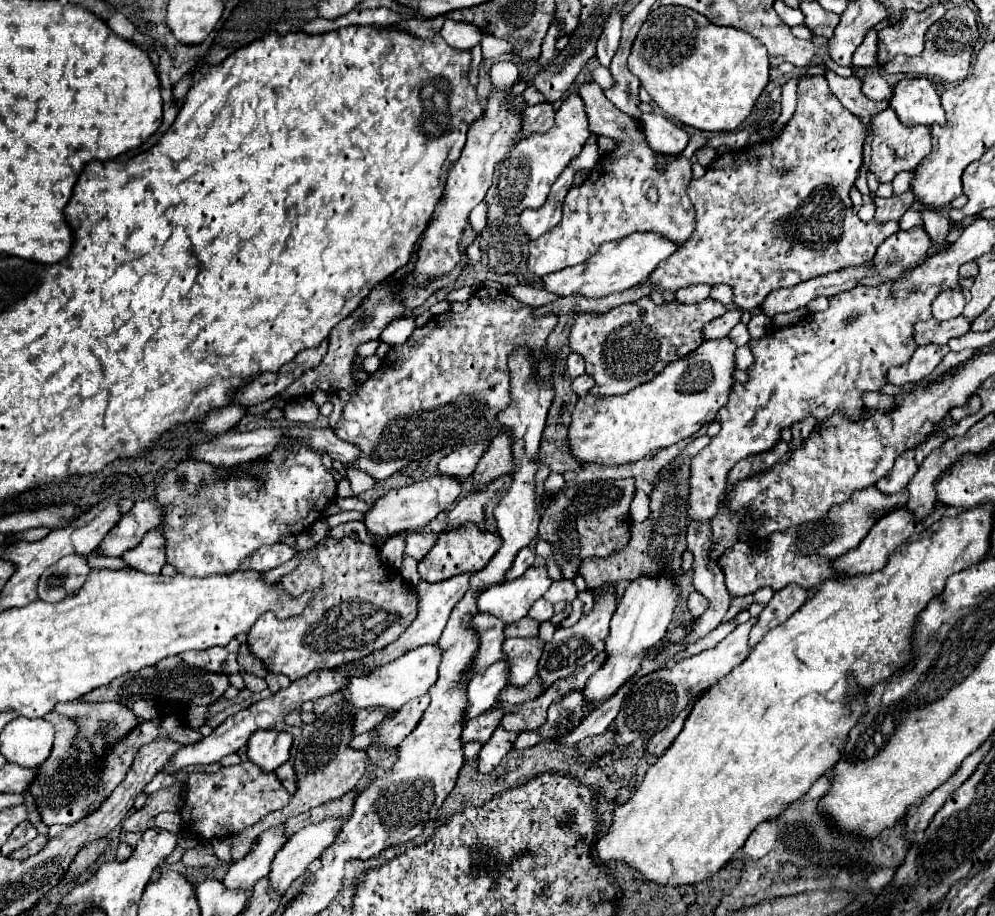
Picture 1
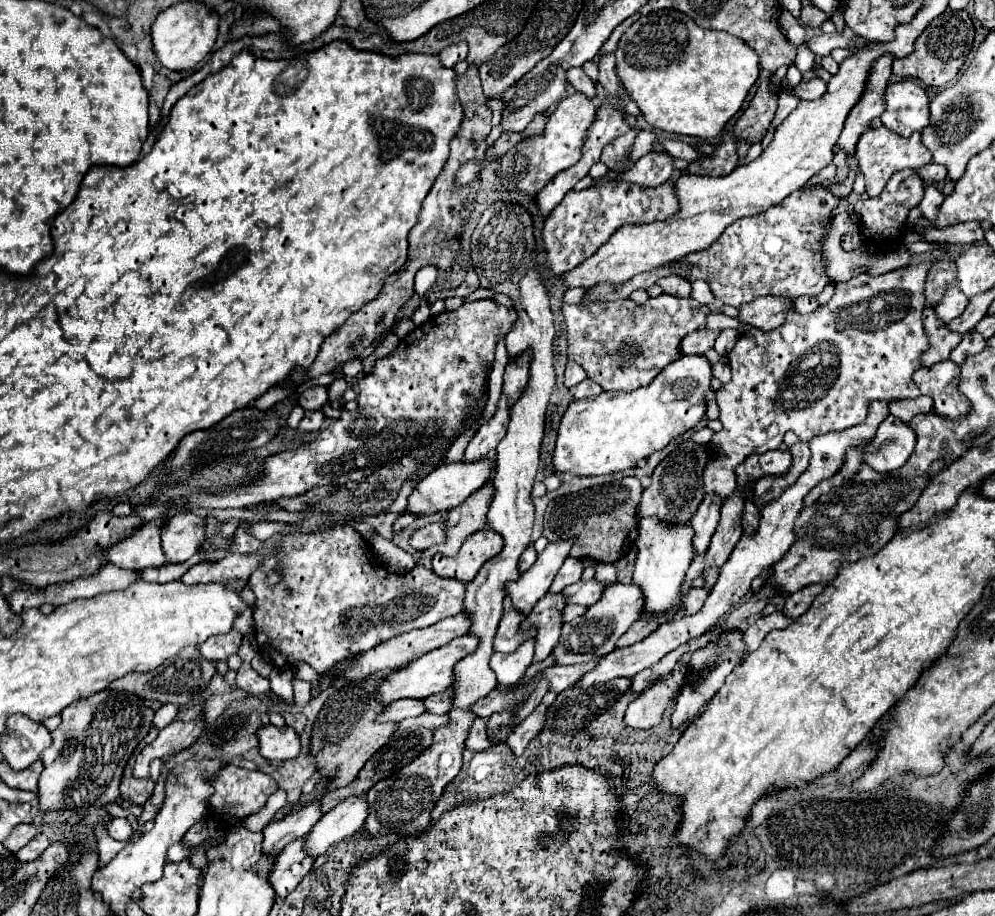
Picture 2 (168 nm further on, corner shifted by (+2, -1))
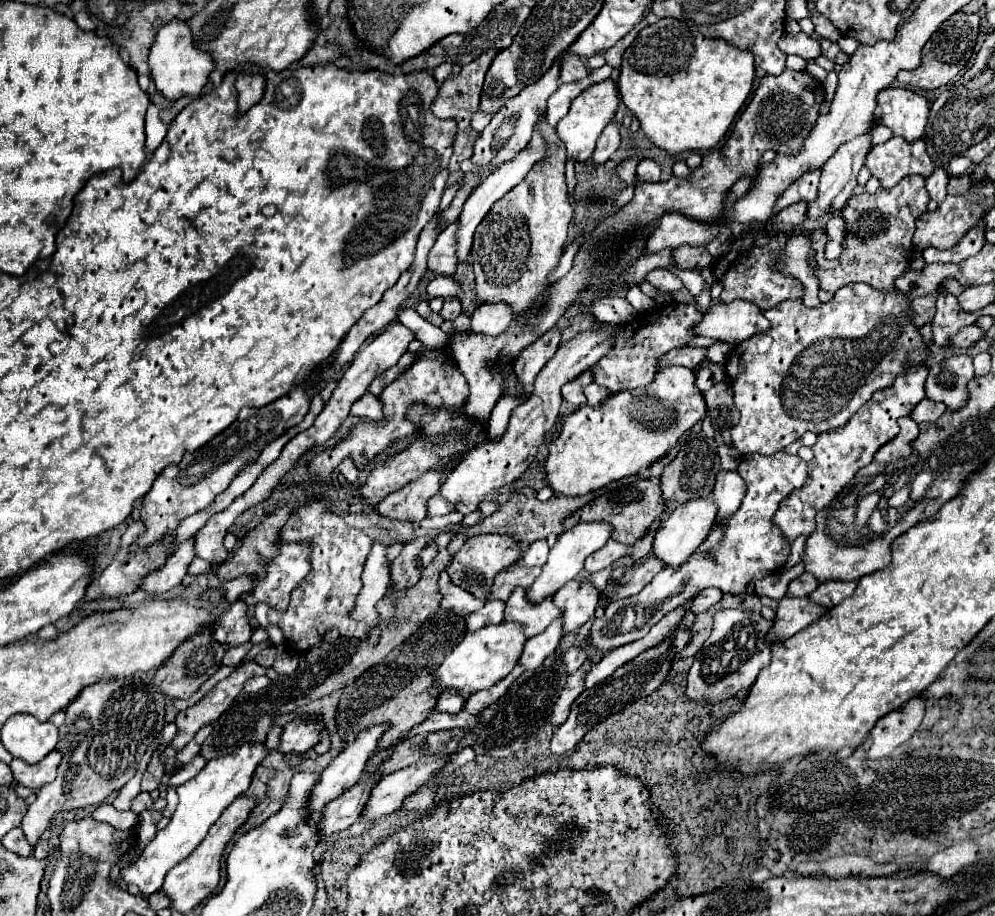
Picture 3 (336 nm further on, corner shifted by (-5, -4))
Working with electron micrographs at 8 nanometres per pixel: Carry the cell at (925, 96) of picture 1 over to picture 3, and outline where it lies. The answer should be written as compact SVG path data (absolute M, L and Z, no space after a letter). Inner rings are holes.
M887 88L879 92L875 108L875 124L891 128L893 134L903 136L907 142L919 140L929 120L931 104L907 88Z

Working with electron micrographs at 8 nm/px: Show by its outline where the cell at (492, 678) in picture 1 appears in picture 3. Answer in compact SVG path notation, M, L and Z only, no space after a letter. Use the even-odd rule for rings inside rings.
M559 618L555 622L551 622L551 626L541 632L539 636L533 636L525 642L525 648L517 660L519 666L523 666L523 670L537 670L541 666L541 662L553 654L553 650L559 646L561 640L561 630L559 630Z

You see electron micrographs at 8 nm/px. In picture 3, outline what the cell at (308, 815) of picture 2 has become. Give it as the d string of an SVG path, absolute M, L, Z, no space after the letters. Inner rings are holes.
M371 726L363 730L339 756L323 770L319 782L313 786L311 796L309 796L309 810L311 814L321 814L325 806L339 798L343 790L355 786L359 782L363 768L367 764L367 758L375 754L377 750L377 740L385 732L387 726Z

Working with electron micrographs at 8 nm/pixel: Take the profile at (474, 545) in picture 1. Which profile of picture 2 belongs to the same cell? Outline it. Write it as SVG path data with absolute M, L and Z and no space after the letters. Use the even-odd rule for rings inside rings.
M480 529L466 537L458 555L444 557L436 553L432 559L432 569L440 577L450 577L468 583L476 577L476 573L488 559L496 557L502 551L502 547L504 547L502 535L498 535L492 529Z

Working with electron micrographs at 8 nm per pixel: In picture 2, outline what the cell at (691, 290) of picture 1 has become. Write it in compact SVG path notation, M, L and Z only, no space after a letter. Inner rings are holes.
M670 275L670 277L664 277L664 279L658 279L656 281L664 293L668 295L674 295L674 297L690 297L690 281L684 279L684 277L678 277L678 275Z

